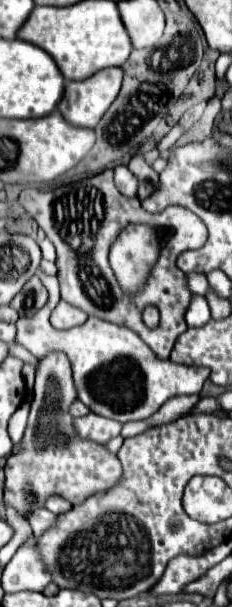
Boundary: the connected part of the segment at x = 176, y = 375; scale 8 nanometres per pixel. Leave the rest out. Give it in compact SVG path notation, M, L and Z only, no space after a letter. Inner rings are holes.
M49 304L33 316L21 316L17 320L17 342L39 360L49 356L53 350L63 352L73 366L77 398L91 412L119 422L145 420L169 398L201 394L201 388L210 375L209 368L179 366L170 359L157 358L131 328L95 316L81 326L57 330L49 322Z

